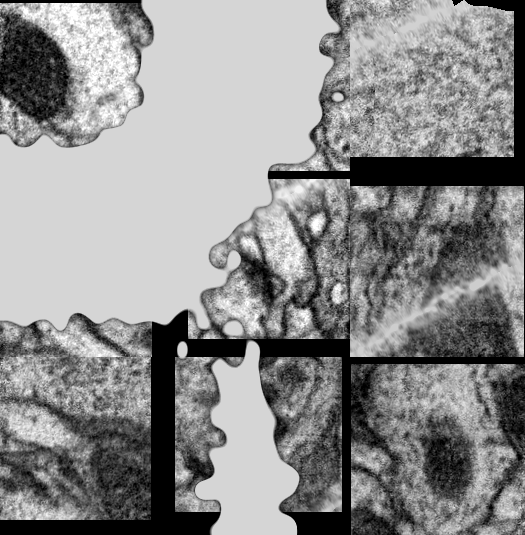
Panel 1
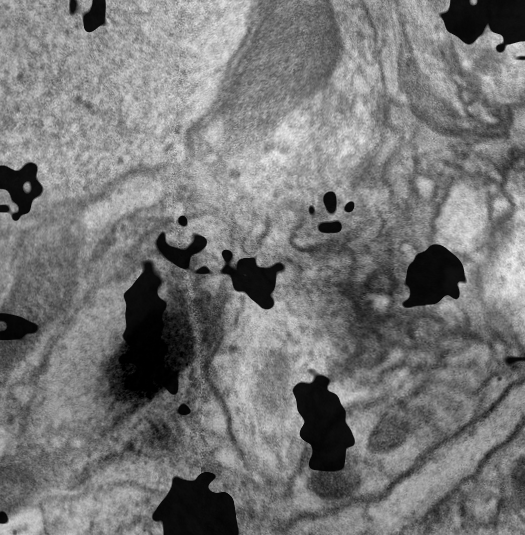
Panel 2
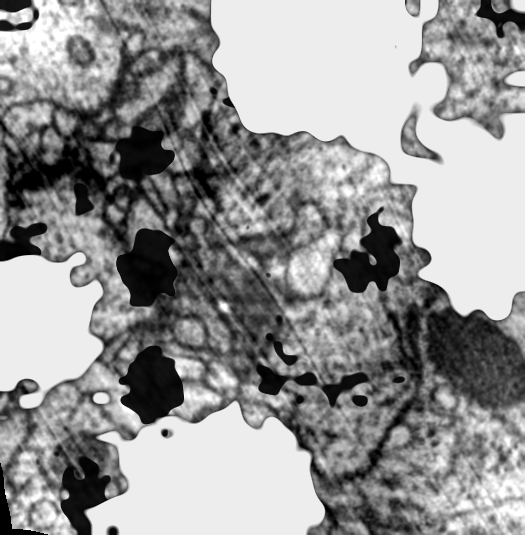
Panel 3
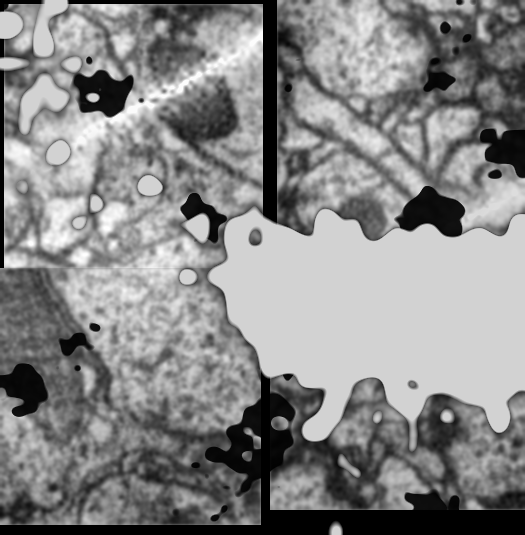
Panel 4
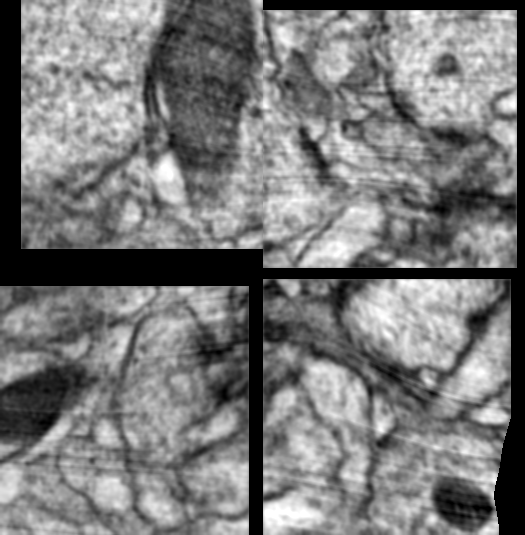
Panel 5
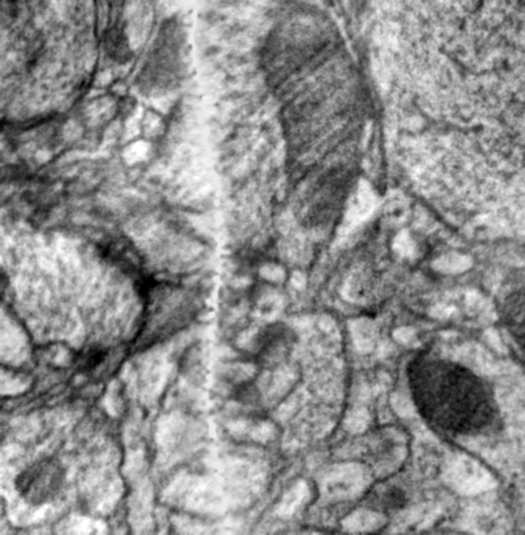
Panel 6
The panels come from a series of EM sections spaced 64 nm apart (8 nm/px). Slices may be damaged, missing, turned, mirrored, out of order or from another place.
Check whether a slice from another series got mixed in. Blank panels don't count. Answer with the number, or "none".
none

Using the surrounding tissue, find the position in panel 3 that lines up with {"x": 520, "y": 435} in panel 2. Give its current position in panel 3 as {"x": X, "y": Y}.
{"x": 98, "y": 415}

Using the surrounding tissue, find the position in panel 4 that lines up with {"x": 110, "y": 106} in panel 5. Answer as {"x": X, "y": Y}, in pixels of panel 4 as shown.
{"x": 147, "y": 380}

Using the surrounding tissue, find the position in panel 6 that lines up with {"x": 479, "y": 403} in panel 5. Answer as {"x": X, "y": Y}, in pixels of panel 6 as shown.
{"x": 12, "y": 373}

